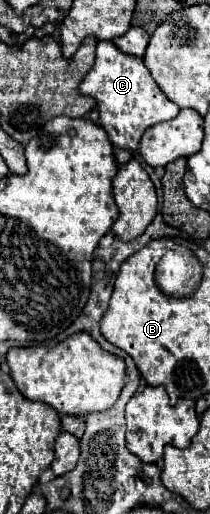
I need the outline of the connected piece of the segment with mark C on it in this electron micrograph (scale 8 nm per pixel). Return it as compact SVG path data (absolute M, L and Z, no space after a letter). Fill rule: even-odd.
M97 42L95 64L89 76L85 76L79 84L79 92L97 100L97 108L101 114L99 122L107 130L109 140L113 142L113 146L129 152L135 152L139 148L139 140L149 126L171 120L179 112L179 106L175 106L151 78L143 60L139 56L121 52L113 42Z

